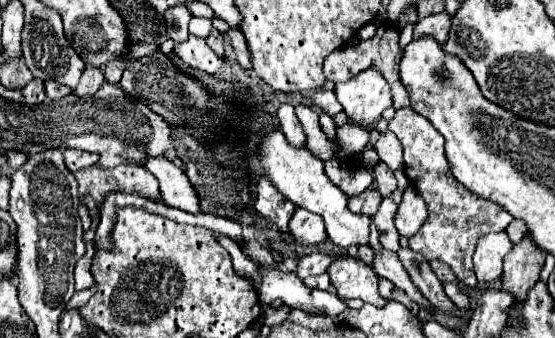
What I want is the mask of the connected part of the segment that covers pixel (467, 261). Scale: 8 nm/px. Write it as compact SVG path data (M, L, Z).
M401 108L389 120L389 130L401 140L405 152L403 170L411 186L423 196L429 210L429 218L425 220L425 224L419 228L417 234L408 239L409 248L421 252L425 258L443 260L451 266L459 282L463 282L465 286L475 286L477 278L473 274L473 252L477 240L491 230L505 230L511 224L513 216L509 216L509 212L505 212L499 204L473 196L473 192L461 188L461 184L453 180L443 152L445 140L441 140L441 136L433 132L433 126L429 126L423 116L417 116L417 112L413 112L411 108Z

